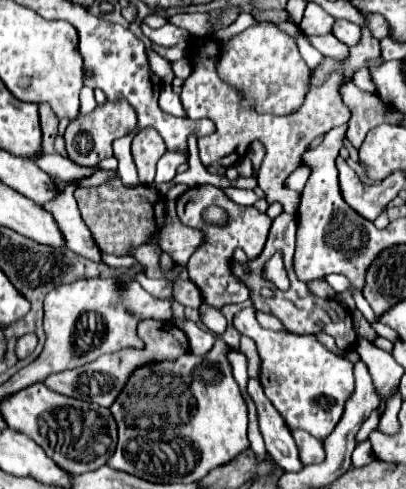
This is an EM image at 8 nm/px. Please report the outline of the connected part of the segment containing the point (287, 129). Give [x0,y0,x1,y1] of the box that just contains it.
[181,28,381,214]

